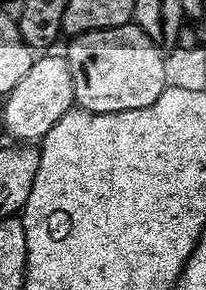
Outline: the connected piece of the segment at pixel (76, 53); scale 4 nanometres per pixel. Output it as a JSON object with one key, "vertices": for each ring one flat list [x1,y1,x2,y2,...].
{"vertices":[[136,22,124,23,121,27,108,27,74,35,68,40,69,48,63,51,71,69,71,85,76,106,83,111,95,113,119,113,127,109,143,109,159,101,159,93,166,89,164,79,165,55,162,48,147,37,147,33]]}

